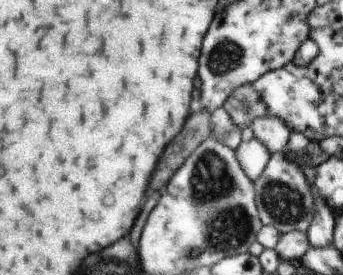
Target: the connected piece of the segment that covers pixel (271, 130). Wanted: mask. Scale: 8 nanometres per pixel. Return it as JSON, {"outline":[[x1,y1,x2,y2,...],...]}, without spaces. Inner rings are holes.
{"outline":[[259,117,251,121,250,126,255,138,270,151,270,155,280,152,285,153,291,130,283,119,278,119,278,117]]}

